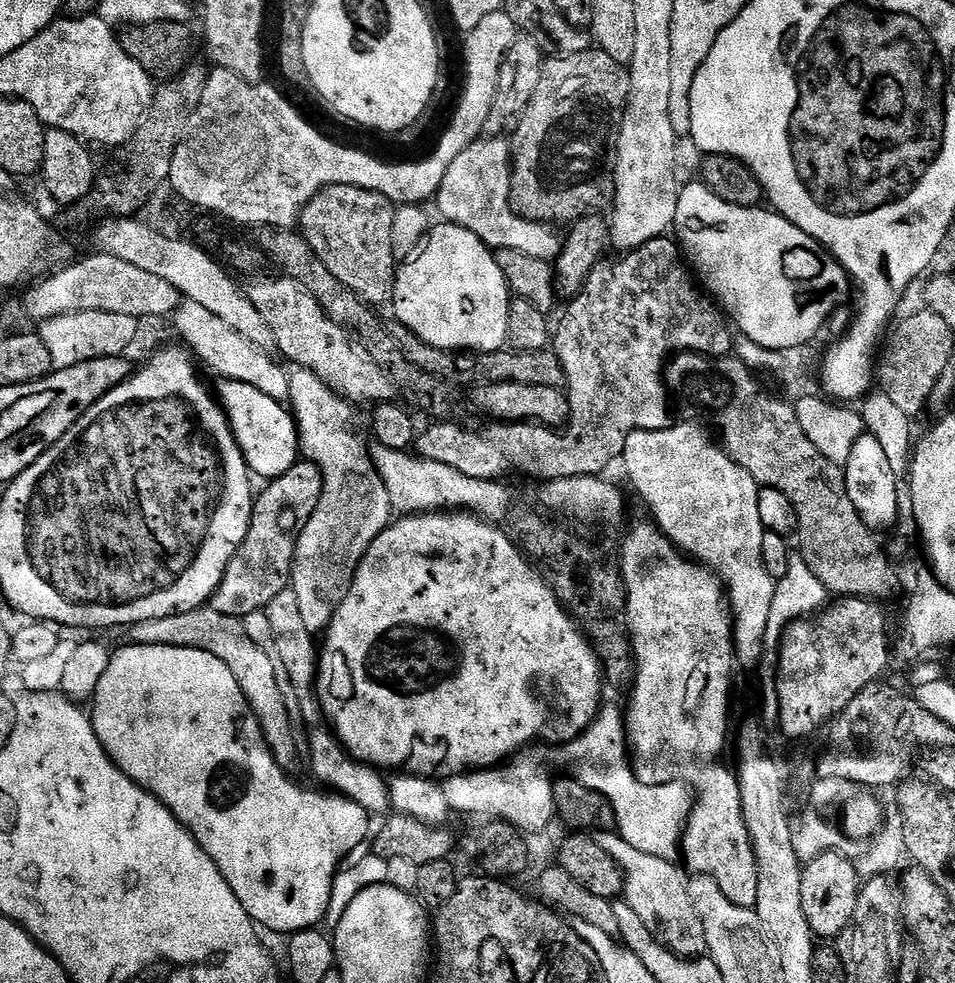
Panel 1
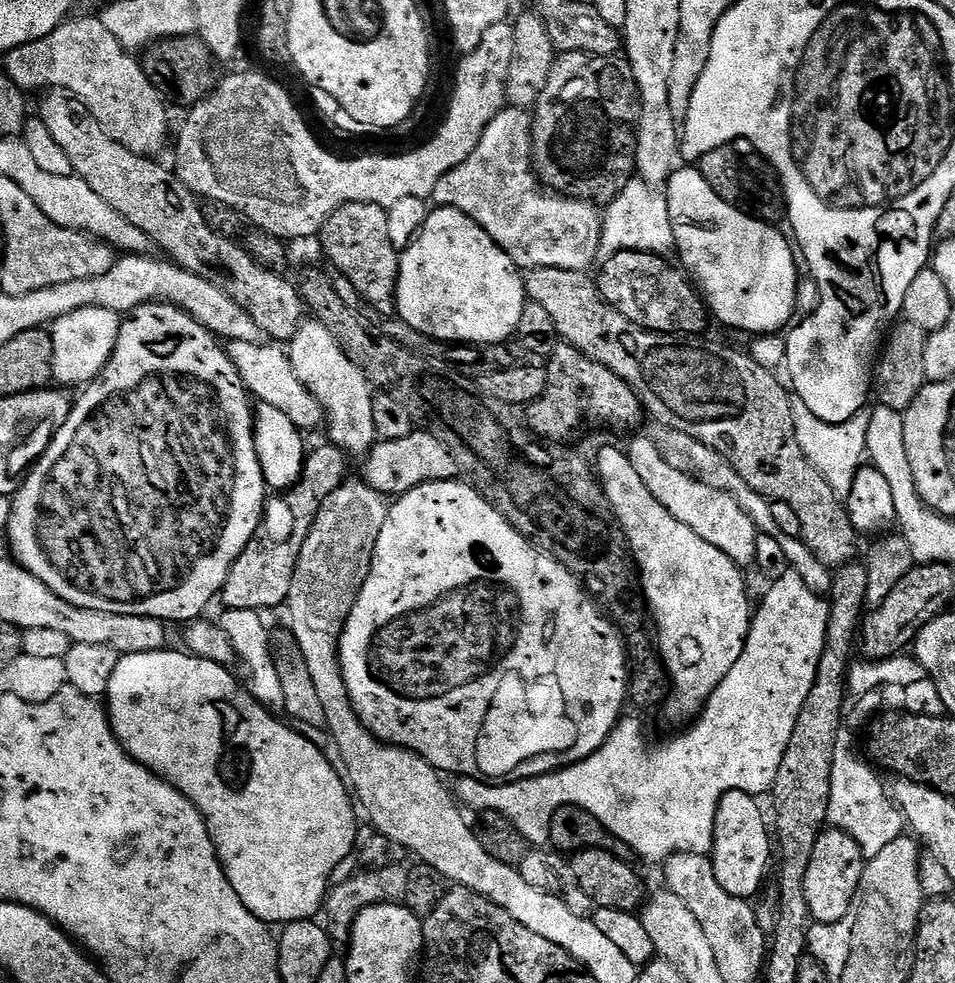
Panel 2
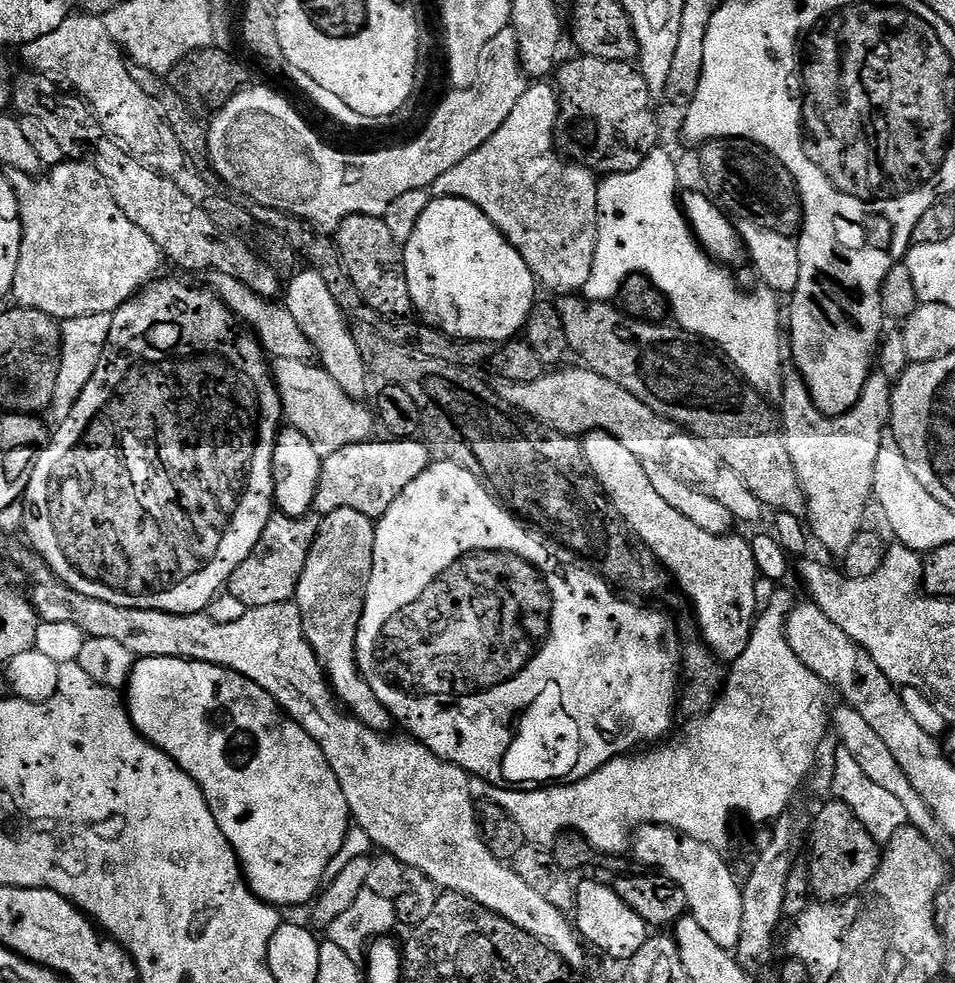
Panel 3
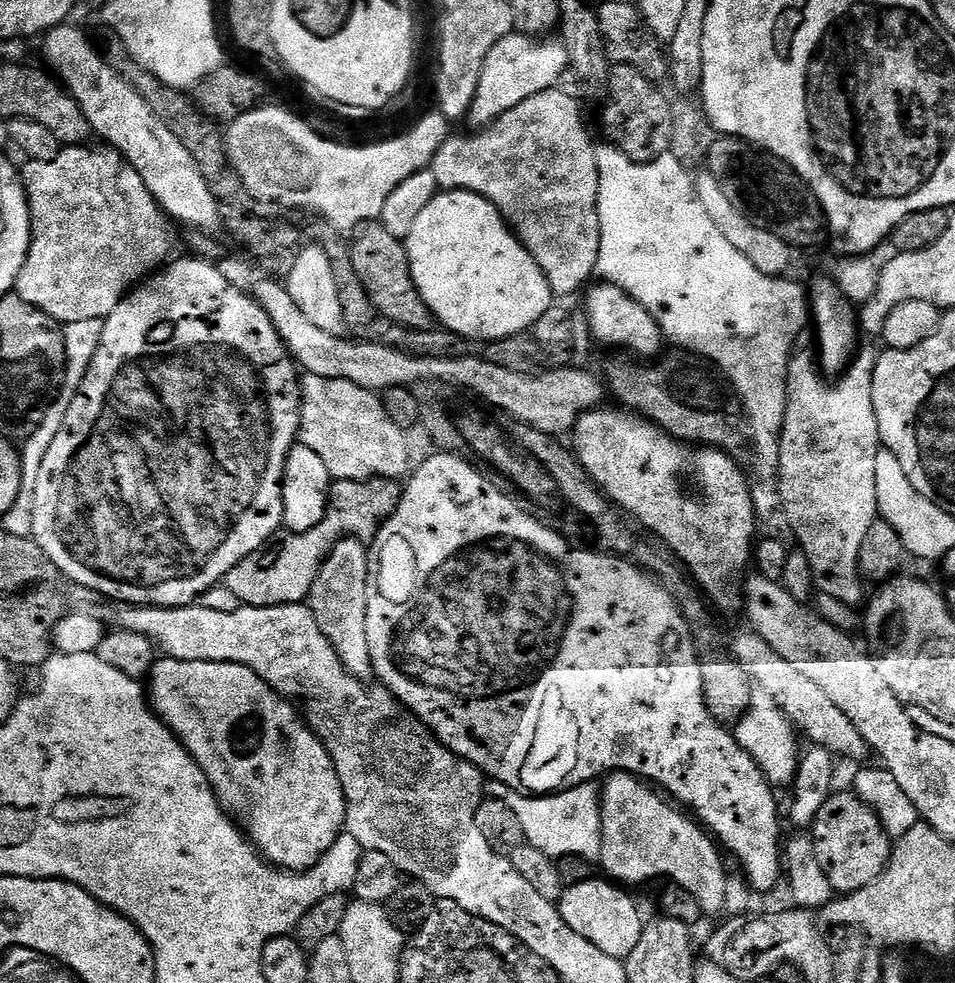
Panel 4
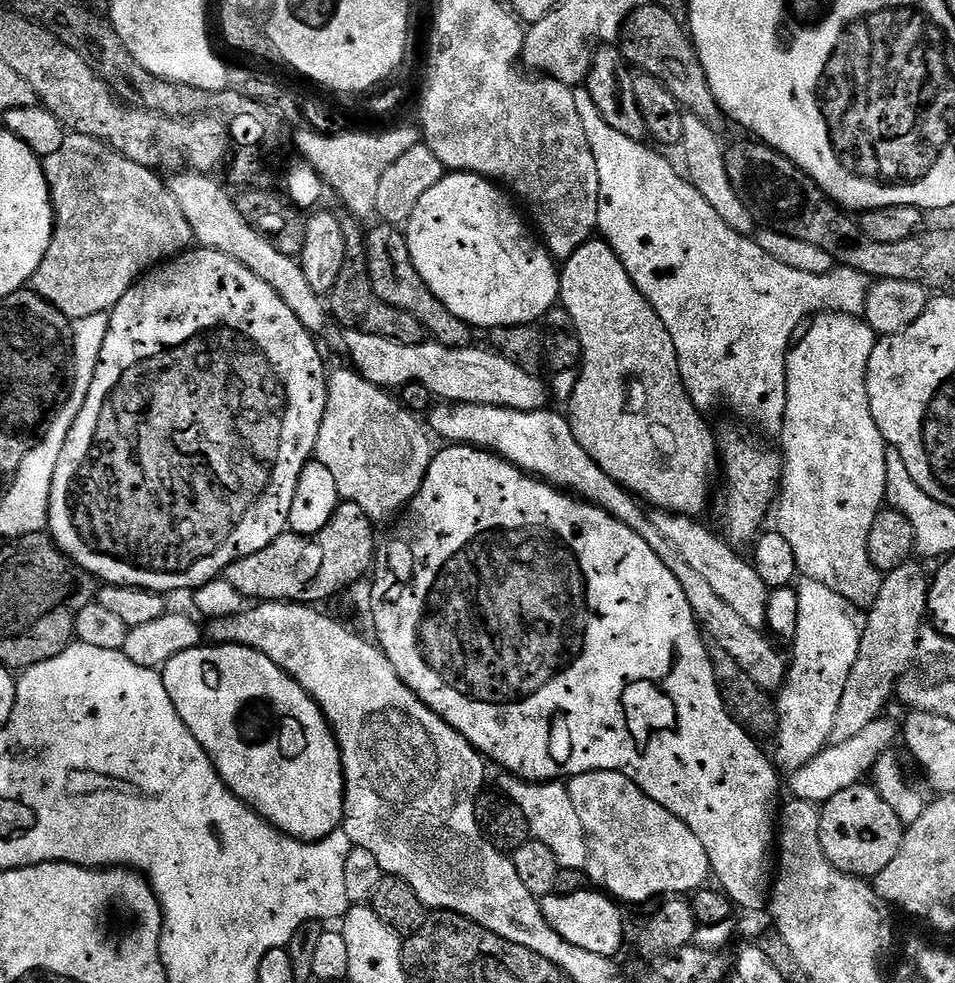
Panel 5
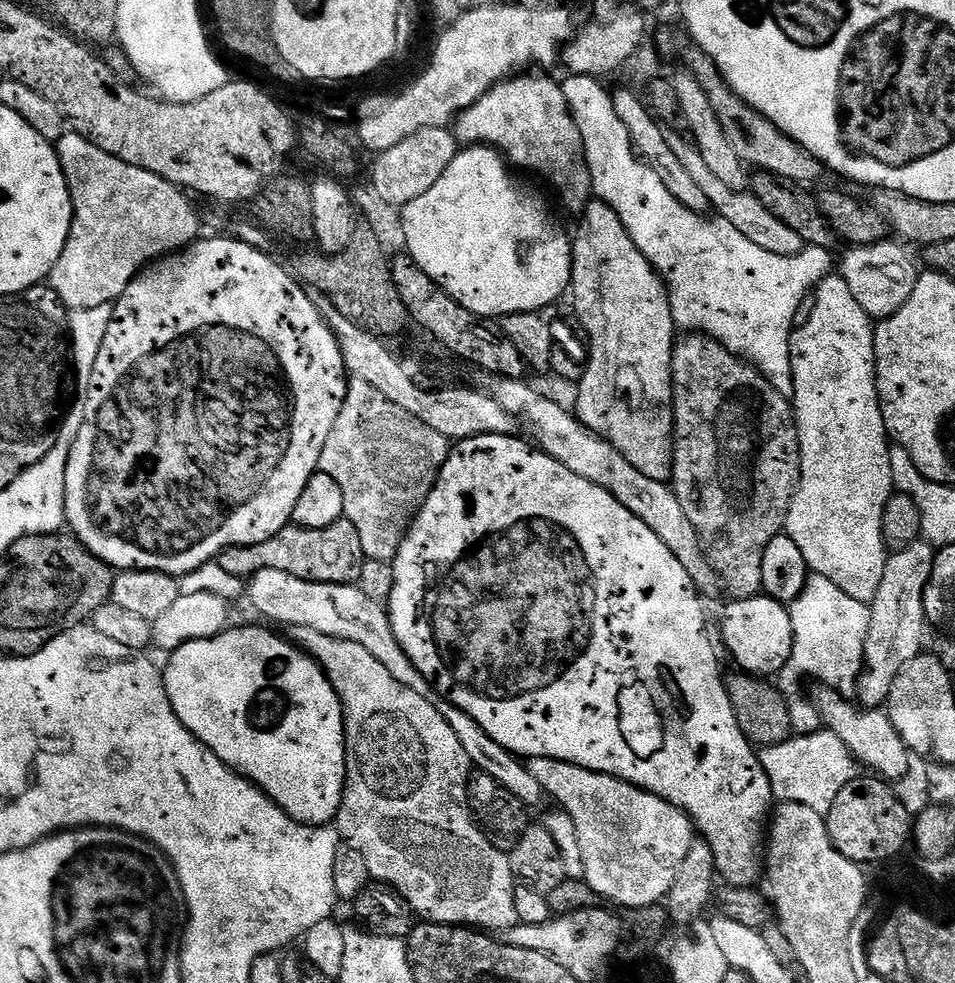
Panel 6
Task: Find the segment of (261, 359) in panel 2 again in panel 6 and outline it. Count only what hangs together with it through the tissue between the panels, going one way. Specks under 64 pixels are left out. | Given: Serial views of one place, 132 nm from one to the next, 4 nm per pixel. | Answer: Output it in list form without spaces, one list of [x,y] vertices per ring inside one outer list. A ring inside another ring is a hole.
[[[349,379],[346,402],[342,402],[338,422],[334,422],[330,438],[326,438],[319,471],[330,474],[342,489],[343,519],[354,522],[354,530],[358,530],[358,538],[362,538],[362,550],[369,561],[390,562],[398,554],[408,527],[436,485],[440,468],[448,461],[449,451],[450,441],[438,434],[438,430],[430,430],[426,422],[418,422],[414,414],[406,414],[402,406],[394,406],[394,402],[390,402],[386,394],[378,394],[370,382]]]

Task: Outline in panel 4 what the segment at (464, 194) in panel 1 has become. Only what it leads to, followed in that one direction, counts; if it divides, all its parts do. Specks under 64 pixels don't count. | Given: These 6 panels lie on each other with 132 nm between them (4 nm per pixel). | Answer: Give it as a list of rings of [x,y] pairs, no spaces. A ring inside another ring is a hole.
[[[560,91],[526,98],[526,102],[514,106],[492,124],[473,131],[473,136],[449,135],[430,165],[441,190],[473,192],[486,197],[500,211],[520,244],[538,262],[556,298],[574,295],[593,279],[600,245],[597,145],[592,144],[591,134],[584,129],[581,101]]]

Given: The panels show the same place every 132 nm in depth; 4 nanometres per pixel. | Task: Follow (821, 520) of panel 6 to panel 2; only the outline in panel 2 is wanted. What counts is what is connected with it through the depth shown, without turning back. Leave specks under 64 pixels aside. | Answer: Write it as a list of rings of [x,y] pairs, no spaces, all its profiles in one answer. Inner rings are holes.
[[[793,395],[792,413],[794,414],[796,437],[806,454],[806,458],[816,467],[818,474],[822,474],[822,478],[826,478],[826,482],[830,482],[830,490],[834,490],[836,496],[847,498],[854,483],[855,475],[858,474],[866,460],[866,453],[868,451],[866,446],[866,430],[870,427],[870,411],[859,412],[854,418],[850,418],[841,424],[827,424],[818,418],[814,418],[814,414],[810,414],[810,410],[806,410],[806,402],[802,402],[802,398]]]

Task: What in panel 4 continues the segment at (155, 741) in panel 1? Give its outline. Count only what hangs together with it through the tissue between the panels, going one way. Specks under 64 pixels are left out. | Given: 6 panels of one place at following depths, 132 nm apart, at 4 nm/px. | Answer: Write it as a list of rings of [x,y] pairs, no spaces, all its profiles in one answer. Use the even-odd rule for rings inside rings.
[[[157,662],[152,666],[151,680],[150,704],[156,715],[184,743],[212,783],[221,808],[247,833],[264,859],[290,872],[306,872],[314,867],[345,831],[348,804],[324,741],[302,726],[304,720],[297,705],[270,694],[266,681],[240,664]]]

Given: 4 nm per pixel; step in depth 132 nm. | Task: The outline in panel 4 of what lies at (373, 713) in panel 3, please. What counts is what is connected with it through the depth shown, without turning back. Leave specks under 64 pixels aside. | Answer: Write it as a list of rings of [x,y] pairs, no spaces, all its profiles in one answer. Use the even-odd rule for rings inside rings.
[[[359,538],[339,540],[328,552],[318,578],[306,601],[322,634],[334,646],[344,668],[354,678],[365,682],[373,679],[370,642],[366,642],[366,606],[368,605],[369,549]]]

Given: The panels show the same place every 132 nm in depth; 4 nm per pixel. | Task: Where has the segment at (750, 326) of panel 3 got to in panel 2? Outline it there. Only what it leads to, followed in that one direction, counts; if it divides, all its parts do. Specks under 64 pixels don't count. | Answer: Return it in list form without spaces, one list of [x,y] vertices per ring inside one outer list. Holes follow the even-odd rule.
[[[634,178],[612,199],[602,212],[600,230],[600,256],[607,258],[619,252],[671,253],[674,248],[670,214],[667,212],[665,193],[646,181]]]

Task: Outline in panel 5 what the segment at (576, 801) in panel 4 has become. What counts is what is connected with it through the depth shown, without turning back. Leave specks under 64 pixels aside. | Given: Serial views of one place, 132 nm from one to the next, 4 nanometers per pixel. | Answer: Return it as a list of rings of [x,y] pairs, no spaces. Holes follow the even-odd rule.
[[[511,774],[501,777],[499,791],[513,800],[522,814],[526,814],[531,839],[550,846],[561,868],[587,869],[588,843],[584,837],[582,822],[578,822],[578,810],[574,810],[574,802],[570,802],[567,783],[529,782]]]

